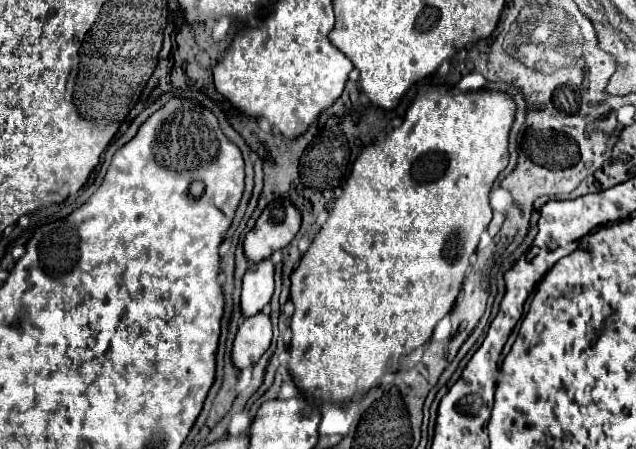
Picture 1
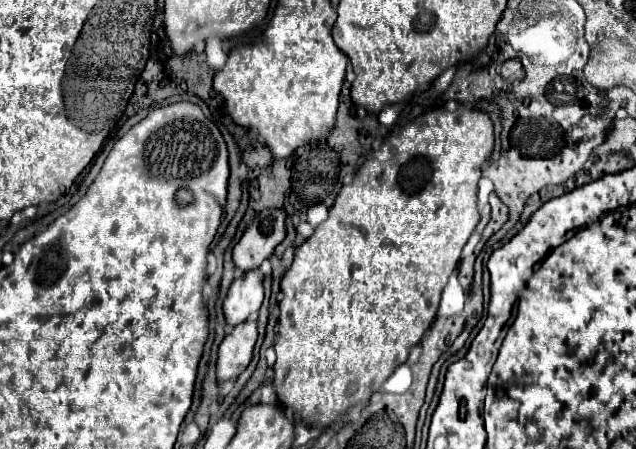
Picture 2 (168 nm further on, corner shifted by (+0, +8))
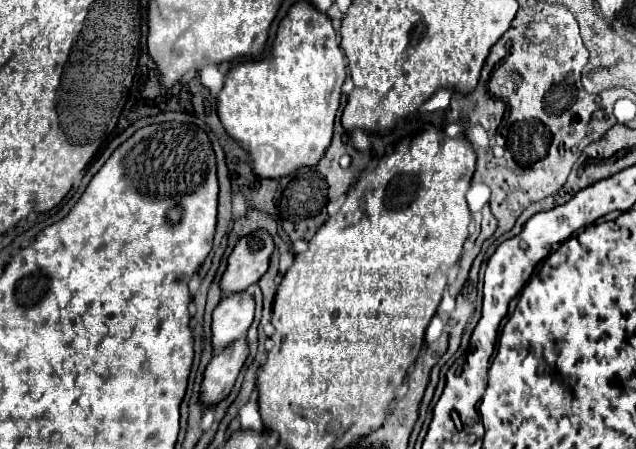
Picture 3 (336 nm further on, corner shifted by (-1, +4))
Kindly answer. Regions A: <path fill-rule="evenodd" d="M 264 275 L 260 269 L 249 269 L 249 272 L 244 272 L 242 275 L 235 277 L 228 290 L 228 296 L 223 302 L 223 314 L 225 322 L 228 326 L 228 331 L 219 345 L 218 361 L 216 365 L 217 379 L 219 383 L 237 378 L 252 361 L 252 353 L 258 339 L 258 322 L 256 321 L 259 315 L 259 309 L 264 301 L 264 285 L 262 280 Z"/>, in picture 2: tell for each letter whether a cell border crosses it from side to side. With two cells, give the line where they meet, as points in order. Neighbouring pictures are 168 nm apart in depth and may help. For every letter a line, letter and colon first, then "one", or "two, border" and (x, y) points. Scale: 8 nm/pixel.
A: two, border (255, 319), (249, 319), (228, 328)

